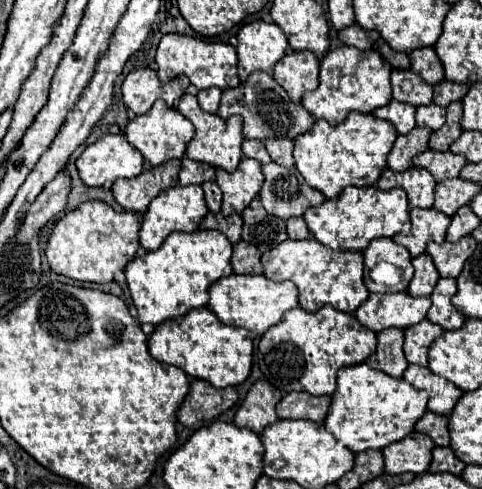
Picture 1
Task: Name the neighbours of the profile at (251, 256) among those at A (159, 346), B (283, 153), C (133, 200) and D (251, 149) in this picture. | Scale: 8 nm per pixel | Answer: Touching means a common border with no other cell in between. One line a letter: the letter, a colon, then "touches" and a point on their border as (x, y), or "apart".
A: apart
B: apart
C: apart
D: apart

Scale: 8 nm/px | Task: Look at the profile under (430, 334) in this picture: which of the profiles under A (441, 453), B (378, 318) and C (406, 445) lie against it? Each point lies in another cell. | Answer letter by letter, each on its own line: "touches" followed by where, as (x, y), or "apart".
A: apart
B: touches (415, 324)
C: apart

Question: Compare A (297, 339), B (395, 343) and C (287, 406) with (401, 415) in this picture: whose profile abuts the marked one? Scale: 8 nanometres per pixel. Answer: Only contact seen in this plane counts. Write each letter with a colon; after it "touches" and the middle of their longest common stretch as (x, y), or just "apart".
A: touches (339, 370)
B: touches (382, 370)
C: touches (328, 409)

